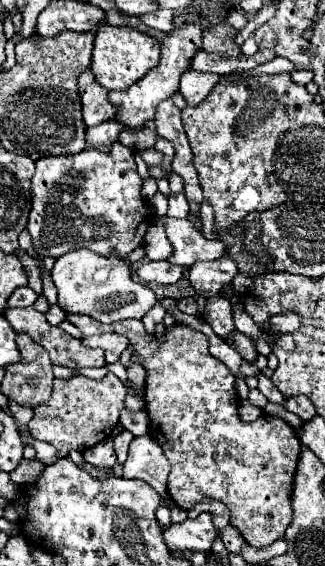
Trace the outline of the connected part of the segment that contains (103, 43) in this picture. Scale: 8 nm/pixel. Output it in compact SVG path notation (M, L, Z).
M100 23L94 41L92 65L90 71L96 77L96 83L106 87L108 91L126 91L138 79L142 79L160 59L160 41L144 35L132 27L114 27L108 23Z

